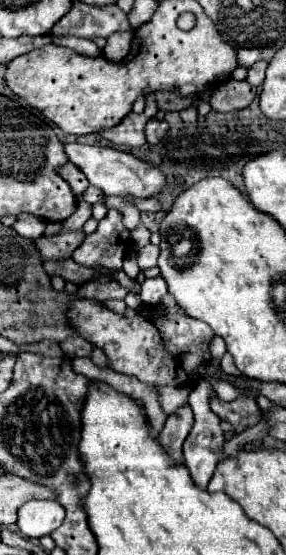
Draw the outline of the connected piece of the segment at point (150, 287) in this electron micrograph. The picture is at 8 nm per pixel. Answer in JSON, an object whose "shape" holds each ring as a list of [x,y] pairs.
{"shape":[[[146,279],[141,286],[140,298],[146,305],[156,305],[156,287],[165,287],[162,281],[150,281]]]}

